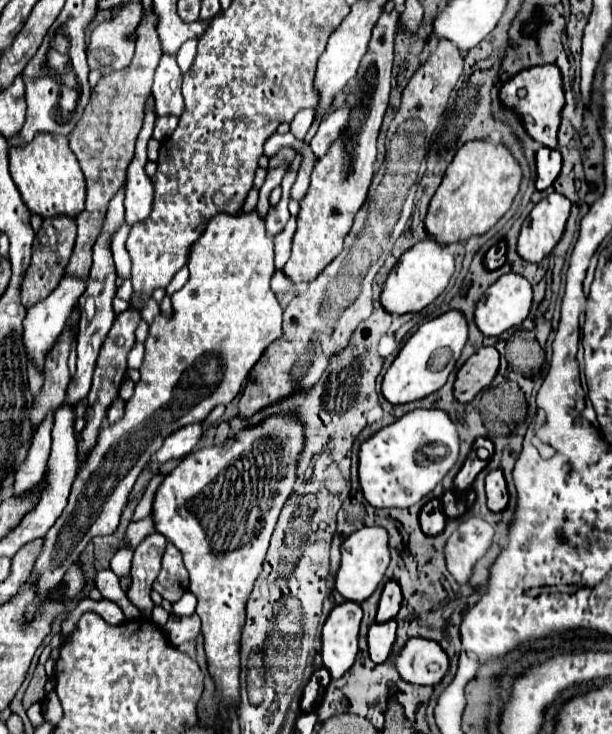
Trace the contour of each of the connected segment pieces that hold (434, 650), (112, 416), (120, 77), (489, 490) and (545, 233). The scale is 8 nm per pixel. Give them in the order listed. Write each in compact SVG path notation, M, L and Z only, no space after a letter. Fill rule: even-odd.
M421 637L409 639L397 655L389 657L389 661L395 665L399 677L411 685L431 685L433 687L443 679L443 675L447 673L447 667L449 667L449 659L447 659L445 651L439 647L439 643L433 643L433 641L421 639Z
M117 397L117 399L111 403L109 411L107 411L107 419L109 419L109 423L119 421L119 419L123 417L123 409L125 409L125 401L123 401L121 397Z
M153 9L143 15L137 29L137 49L129 67L121 71L105 73L99 83L91 89L91 99L85 107L83 117L69 135L69 147L75 153L87 181L87 205L85 211L77 215L77 241L73 247L71 261L67 265L67 275L89 275L89 263L93 255L93 243L101 233L109 199L125 183L127 167L133 161L135 141L143 123L143 107L151 93L153 73L161 59L161 43L157 39L157 27L153 27Z
M495 469L485 477L485 493L487 493L487 507L491 511L499 513L507 507L509 495L507 495L507 485L501 469Z
M551 193L541 199L521 225L517 253L529 263L539 263L557 245L563 235L571 201L565 195Z

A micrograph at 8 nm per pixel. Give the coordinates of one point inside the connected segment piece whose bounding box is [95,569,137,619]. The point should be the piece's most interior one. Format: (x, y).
(107, 582)

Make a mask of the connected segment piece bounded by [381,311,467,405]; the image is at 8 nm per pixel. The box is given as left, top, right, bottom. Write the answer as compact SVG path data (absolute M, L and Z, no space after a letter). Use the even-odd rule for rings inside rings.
M447 311L447 313L443 313L441 317L431 319L431 321L427 321L425 325L421 325L421 327L417 329L417 333L411 335L411 337L407 339L407 343L401 347L399 355L397 355L395 361L391 363L391 369L387 369L387 373L385 373L385 377L383 377L383 383L381 383L381 393L383 393L383 397L385 397L389 403L399 405L399 403L411 403L411 401L423 399L423 397L427 397L427 395L439 391L439 389L445 385L445 381L447 381L447 377L449 377L449 373L451 373L455 361L459 359L465 341L467 341L467 321L465 321L465 317L463 317L459 311ZM439 347L449 347L451 353L453 353L453 357L451 357L449 365L447 365L443 371L431 371L431 369L427 367L427 361L429 361L431 353L433 353L435 349L439 349Z

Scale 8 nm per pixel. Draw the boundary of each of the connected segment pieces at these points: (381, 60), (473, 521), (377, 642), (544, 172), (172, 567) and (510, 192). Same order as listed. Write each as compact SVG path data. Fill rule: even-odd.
M391 11L391 13L383 13L381 19L377 21L375 29L373 29L373 37L369 43L369 49L361 61L359 73L357 73L357 85L353 91L355 101L351 101L351 115L349 115L349 123L345 125L345 131L341 135L341 139L337 139L337 143L333 143L333 147L329 147L329 151L317 159L315 169L311 173L311 185L305 193L305 197L301 199L301 211L297 215L297 231L293 237L293 253L287 261L287 265L283 267L283 273L289 281L293 283L307 283L313 281L343 249L343 239L349 233L351 225L353 225L353 217L355 213L361 209L361 205L367 199L367 191L371 185L371 177L373 177L373 163L375 163L375 143L377 143L377 133L387 109L387 101L389 101L389 91L391 91L391 67L393 67L393 37L399 25L399 13Z
M465 517L445 541L445 561L457 583L467 583L475 561L491 547L493 527L481 517Z
M385 621L385 623L373 623L367 631L367 643L369 643L369 657L373 663L385 663L391 655L391 647L395 641L395 629L397 623Z
M541 147L535 155L535 165L537 165L535 187L539 191L543 191L557 179L559 171L561 171L561 153L557 149Z
M167 543L163 563L161 563L161 573L153 583L153 589L169 603L177 603L183 593L189 587L189 573L185 571L181 553L173 543Z
M465 143L453 157L443 183L429 203L425 231L441 245L463 243L473 235L487 233L511 207L521 183L521 167L515 157L499 143Z

